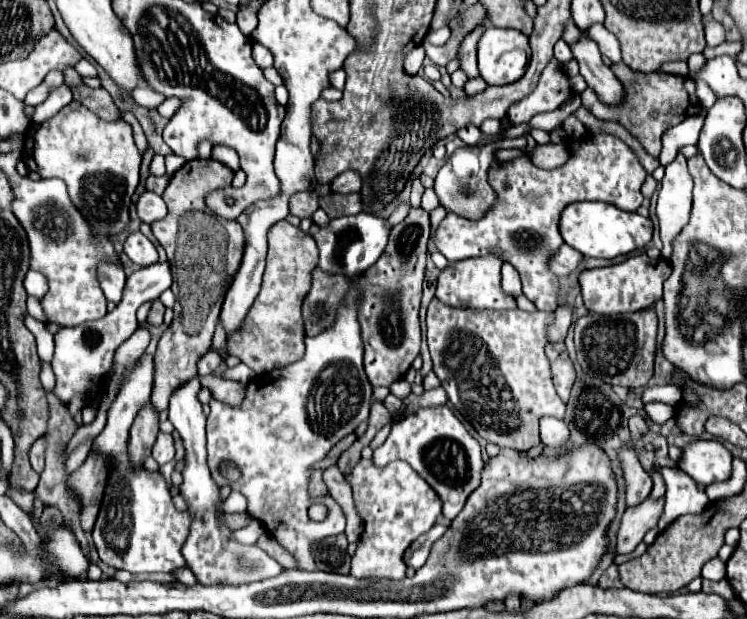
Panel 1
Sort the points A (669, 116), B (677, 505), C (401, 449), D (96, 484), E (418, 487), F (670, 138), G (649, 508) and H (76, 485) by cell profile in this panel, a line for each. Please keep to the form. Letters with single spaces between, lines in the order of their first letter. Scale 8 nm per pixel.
A
B
C
D H
E
F
G

